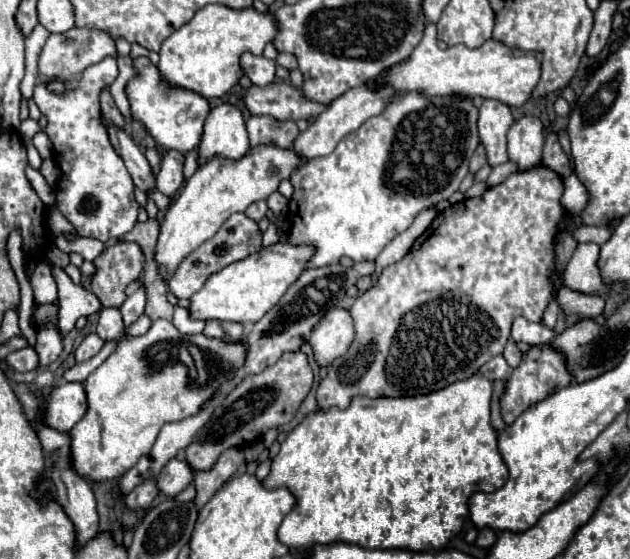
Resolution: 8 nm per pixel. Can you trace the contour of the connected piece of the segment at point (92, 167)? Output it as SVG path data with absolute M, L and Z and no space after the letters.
M106 57L98 65L86 69L78 81L64 81L64 93L50 91L46 81L38 81L34 87L34 101L46 117L44 133L54 145L54 159L60 169L56 187L58 207L66 219L72 221L76 231L82 233L82 237L96 235L96 225L92 221L98 221L98 241L104 245L110 245L132 231L134 217L138 221L138 203L134 199L132 177L114 151L100 117L100 91L102 87L114 83L116 77L116 59Z

